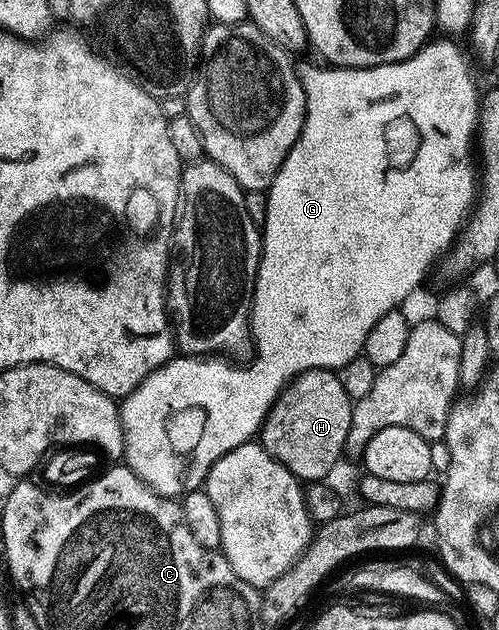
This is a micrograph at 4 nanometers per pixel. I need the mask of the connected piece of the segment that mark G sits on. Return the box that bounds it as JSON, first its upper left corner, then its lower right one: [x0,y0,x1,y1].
[120,39,480,498]

